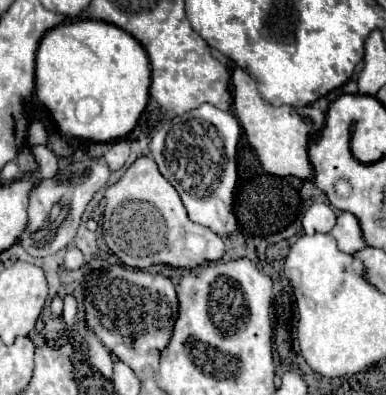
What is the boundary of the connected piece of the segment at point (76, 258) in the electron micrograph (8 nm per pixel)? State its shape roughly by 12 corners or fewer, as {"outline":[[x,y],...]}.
{"outline":[[77,248],[69,249],[65,255],[66,270],[80,268],[84,258]]}

